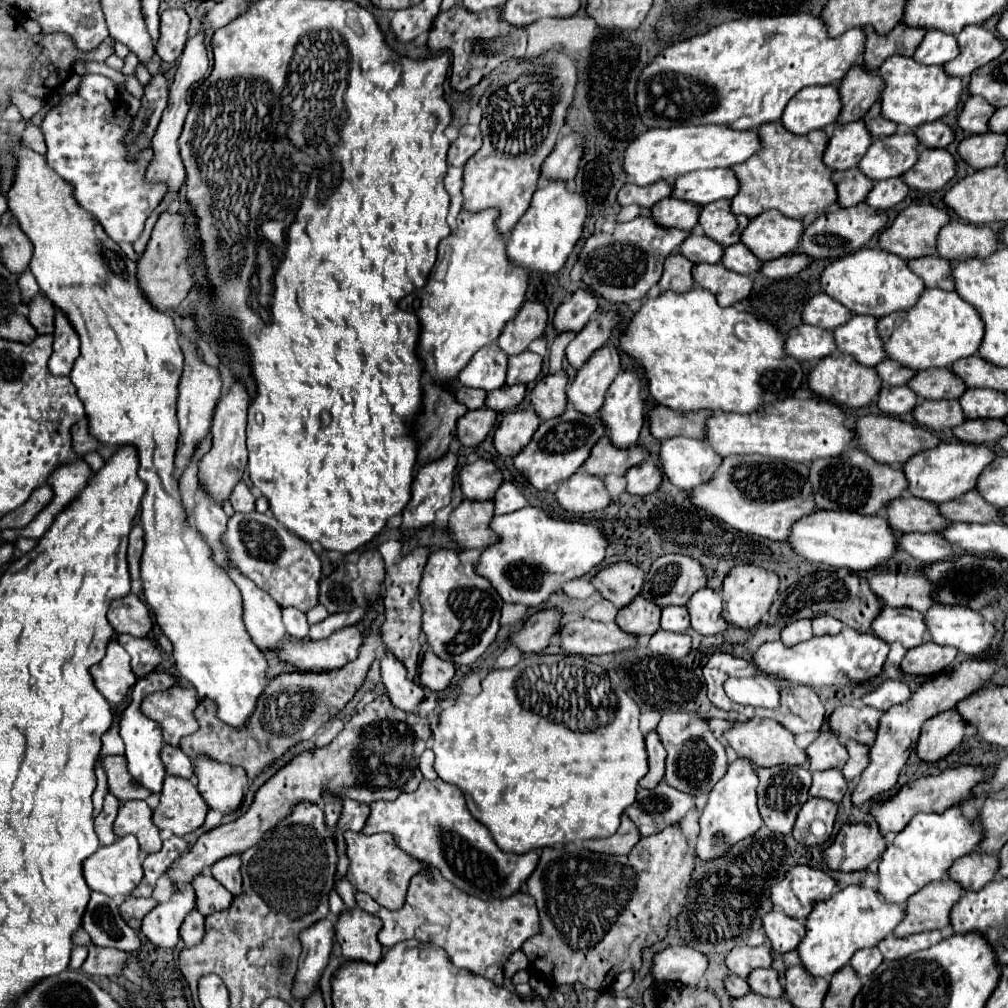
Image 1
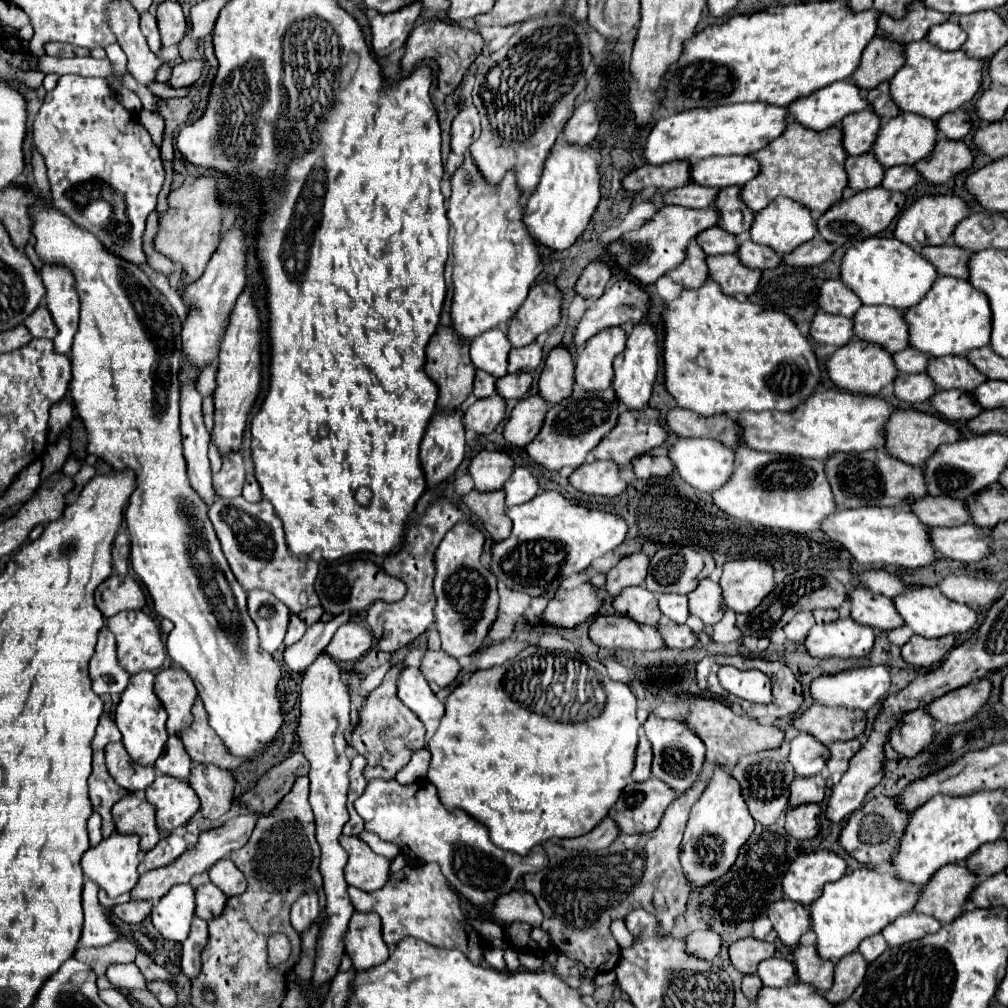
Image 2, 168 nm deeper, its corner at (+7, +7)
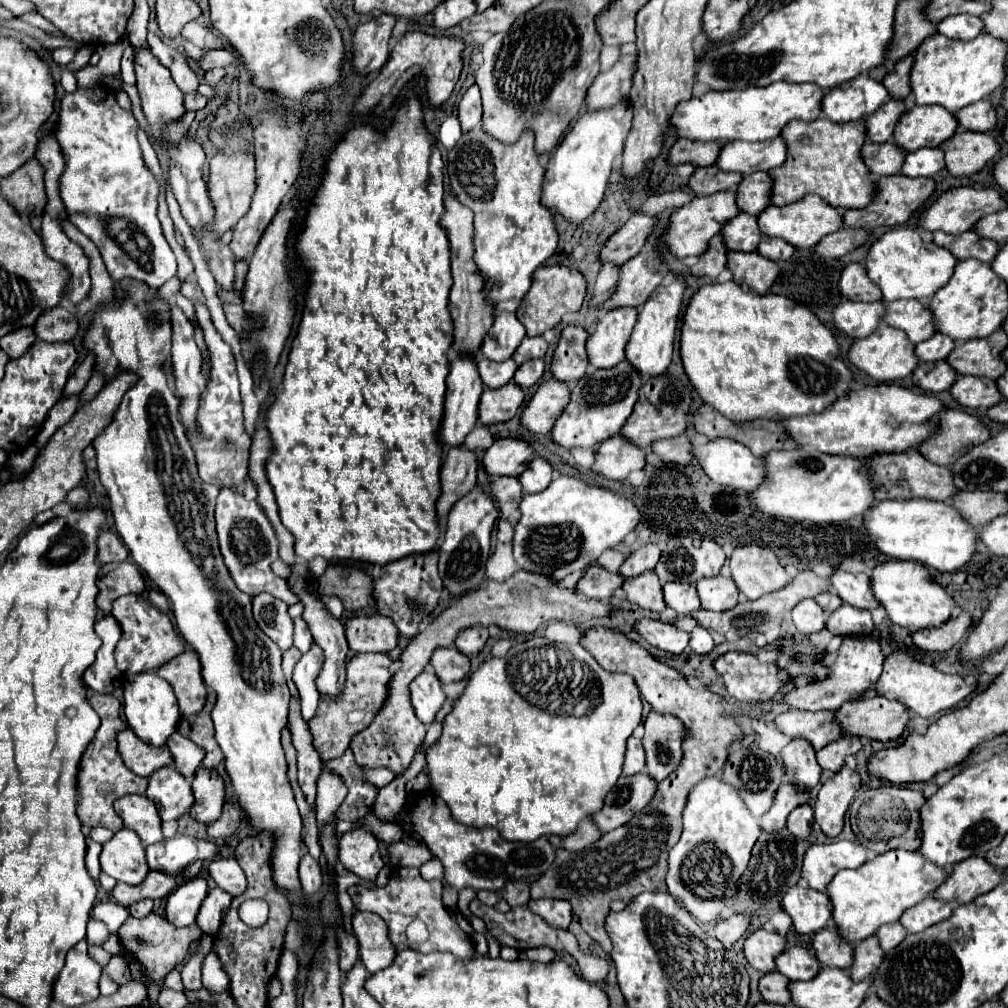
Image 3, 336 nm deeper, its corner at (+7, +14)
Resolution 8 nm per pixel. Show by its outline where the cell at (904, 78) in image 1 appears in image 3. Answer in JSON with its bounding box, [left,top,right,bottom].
[909,33,1007,113]

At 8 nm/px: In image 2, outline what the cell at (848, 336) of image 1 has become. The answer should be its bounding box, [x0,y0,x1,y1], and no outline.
[855,306,909,352]

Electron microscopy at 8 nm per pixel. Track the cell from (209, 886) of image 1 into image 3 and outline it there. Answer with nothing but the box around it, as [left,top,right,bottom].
[197,887,231,935]

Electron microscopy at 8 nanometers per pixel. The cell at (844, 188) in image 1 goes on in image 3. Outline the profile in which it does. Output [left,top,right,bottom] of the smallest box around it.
[863,141,905,175]

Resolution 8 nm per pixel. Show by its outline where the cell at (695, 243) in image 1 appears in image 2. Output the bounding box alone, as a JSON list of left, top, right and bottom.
[695,226,739,255]

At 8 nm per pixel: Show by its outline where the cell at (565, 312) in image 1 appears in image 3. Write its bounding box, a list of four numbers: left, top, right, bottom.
[599,213,655,267]

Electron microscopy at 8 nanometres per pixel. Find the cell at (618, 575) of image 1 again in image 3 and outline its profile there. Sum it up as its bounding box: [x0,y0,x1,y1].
[619,545,661,579]

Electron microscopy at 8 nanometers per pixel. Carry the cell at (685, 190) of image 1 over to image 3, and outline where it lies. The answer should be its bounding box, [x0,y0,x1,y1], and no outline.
[715,137,785,175]

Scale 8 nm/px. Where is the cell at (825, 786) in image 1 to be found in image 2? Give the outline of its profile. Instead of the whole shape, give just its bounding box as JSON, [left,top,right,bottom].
[787,774,825,808]

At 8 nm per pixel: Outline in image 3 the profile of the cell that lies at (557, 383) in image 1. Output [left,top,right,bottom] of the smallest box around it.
[551,325,587,383]

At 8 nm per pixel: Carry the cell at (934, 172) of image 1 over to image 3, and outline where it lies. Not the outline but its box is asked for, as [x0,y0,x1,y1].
[941,131,999,175]

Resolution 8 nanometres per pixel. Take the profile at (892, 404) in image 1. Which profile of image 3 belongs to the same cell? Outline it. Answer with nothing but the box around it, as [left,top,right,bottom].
[915,361,957,393]

